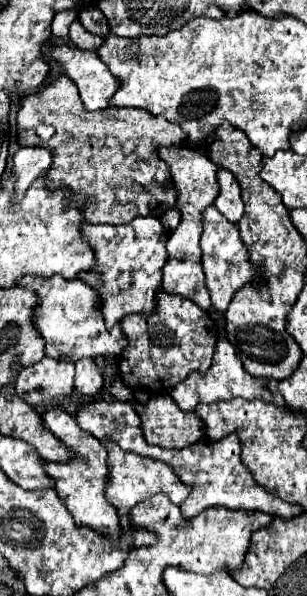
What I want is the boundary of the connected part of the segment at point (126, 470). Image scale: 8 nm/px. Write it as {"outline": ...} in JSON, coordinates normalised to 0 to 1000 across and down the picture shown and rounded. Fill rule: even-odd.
{"outline":[[[349,738],[349,758],[355,758],[355,768],[349,768],[355,805],[342,812],[342,832],[349,832],[355,846],[368,846],[381,856],[420,859],[446,846],[472,842],[479,836],[492,836],[518,826],[544,829],[570,846],[590,846],[603,839],[603,832],[616,829],[616,819],[570,799],[570,792],[550,779],[537,779],[524,772],[453,765],[427,755],[401,755],[368,738]]]}

